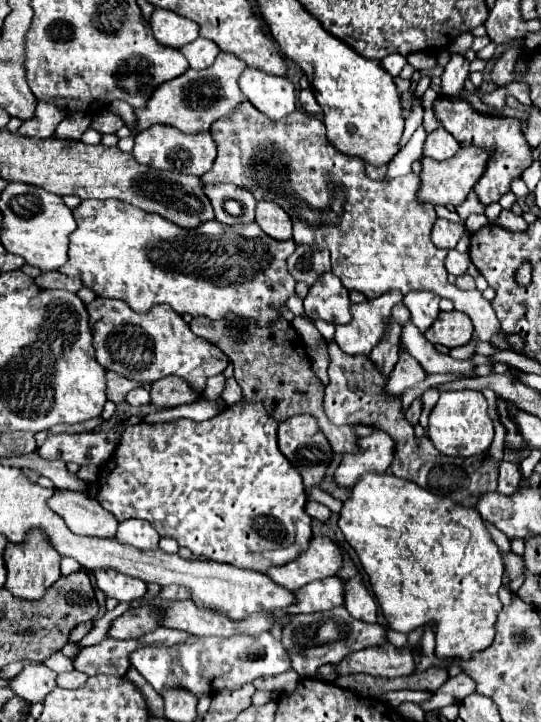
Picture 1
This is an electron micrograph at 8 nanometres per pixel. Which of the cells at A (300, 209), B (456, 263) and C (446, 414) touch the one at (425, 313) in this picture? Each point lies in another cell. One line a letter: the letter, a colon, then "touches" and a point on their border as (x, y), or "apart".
A: touches (424, 290)
B: apart
C: apart

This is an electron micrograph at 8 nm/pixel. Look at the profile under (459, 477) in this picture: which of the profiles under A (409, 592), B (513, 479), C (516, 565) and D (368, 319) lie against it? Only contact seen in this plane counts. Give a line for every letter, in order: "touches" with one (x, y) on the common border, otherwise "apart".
A: touches (430, 491)
B: touches (498, 475)
C: apart
D: touches (348, 353)

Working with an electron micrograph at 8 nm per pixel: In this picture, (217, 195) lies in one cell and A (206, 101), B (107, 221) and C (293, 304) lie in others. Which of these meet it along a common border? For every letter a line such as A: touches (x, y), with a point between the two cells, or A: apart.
A: apart
B: touches (234, 223)
C: apart

